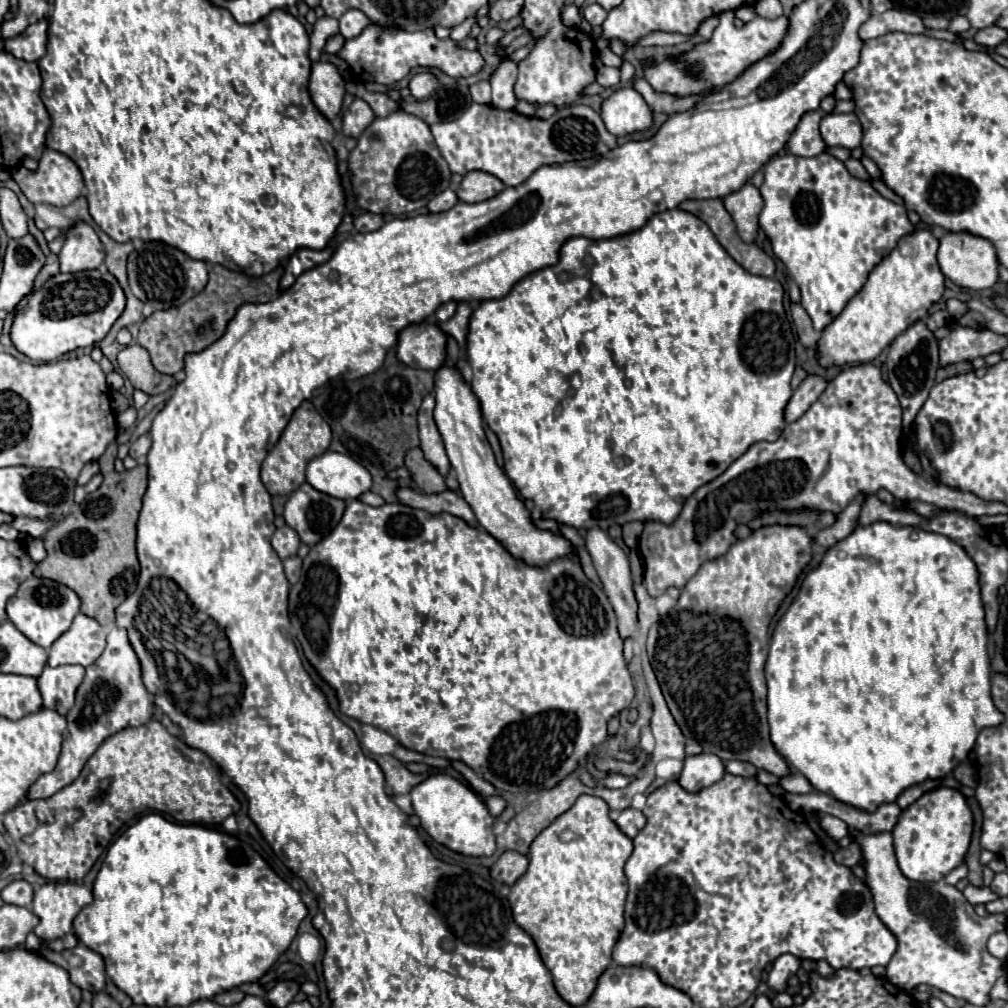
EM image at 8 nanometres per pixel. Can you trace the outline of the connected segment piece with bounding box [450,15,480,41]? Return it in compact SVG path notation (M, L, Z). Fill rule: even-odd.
M473 15L453 28L450 37L456 41L462 41L470 37L470 32L475 24L478 24L480 17Z

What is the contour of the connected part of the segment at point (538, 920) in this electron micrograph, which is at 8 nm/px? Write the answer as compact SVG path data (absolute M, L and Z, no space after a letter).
M580 795L580 797L576 799L576 803L574 803L566 813L562 813L560 817L556 817L556 821L552 821L552 825L548 825L548 827L532 841L530 851L528 851L530 865L528 865L526 873L510 887L508 901L510 901L510 907L512 907L512 917L514 917L514 921L534 939L534 943L536 943L536 947L538 947L538 951L540 951L540 957L542 957L542 961L544 961L544 965L550 969L550 973L552 973L552 977L554 977L554 987L556 987L556 991L560 993L560 997L562 997L566 1003L570 1003L570 1005L574 1005L574 1007L584 1005L584 1003L590 999L592 991L596 989L598 977L600 977L602 971L612 963L612 949L614 949L614 945L616 945L616 941L618 941L618 937L620 937L620 933L622 933L622 929L624 929L624 901L626 901L626 893L628 893L628 879L626 879L626 875L624 875L624 863L628 861L630 855L632 855L632 839L626 837L626 835L618 829L618 825L610 819L610 809L608 809L606 801L600 799L600 797L594 797L594 795Z

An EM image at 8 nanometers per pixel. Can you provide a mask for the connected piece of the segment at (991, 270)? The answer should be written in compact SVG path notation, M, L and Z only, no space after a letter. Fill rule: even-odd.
M960 231L960 233L946 233L940 239L940 247L938 247L938 265L942 269L942 273L956 285L964 287L964 289L990 289L996 281L998 281L998 259L996 259L996 251L994 245L988 239L976 237L968 231Z

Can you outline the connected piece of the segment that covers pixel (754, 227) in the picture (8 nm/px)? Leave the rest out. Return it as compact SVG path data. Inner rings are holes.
M744 183L738 191L724 197L724 207L732 215L738 235L746 243L754 243L758 235L758 215L762 211L762 195L752 183Z

